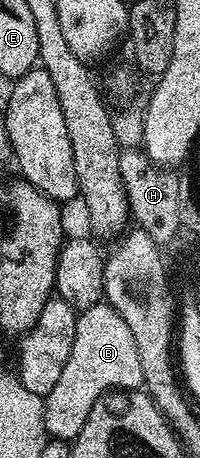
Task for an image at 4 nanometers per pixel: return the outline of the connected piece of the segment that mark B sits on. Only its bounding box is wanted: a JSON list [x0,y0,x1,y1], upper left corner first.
[42,303,142,442]

